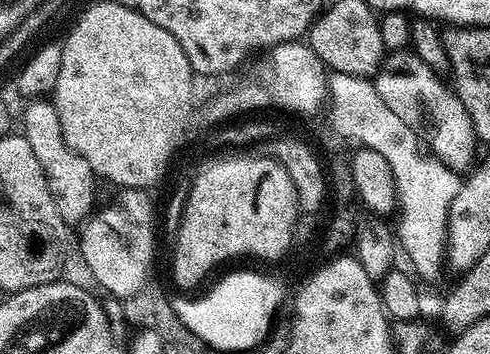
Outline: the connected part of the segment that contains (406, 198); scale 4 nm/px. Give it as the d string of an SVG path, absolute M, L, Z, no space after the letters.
M341 75L335 80L335 107L331 110L343 134L353 135L364 142L364 147L373 149L389 161L389 169L395 178L397 194L397 243L419 267L431 271L444 256L445 230L447 228L447 208L453 197L457 197L461 179L456 172L435 158L434 155L421 149L419 139L377 97L377 89L371 79L362 79L352 75Z

